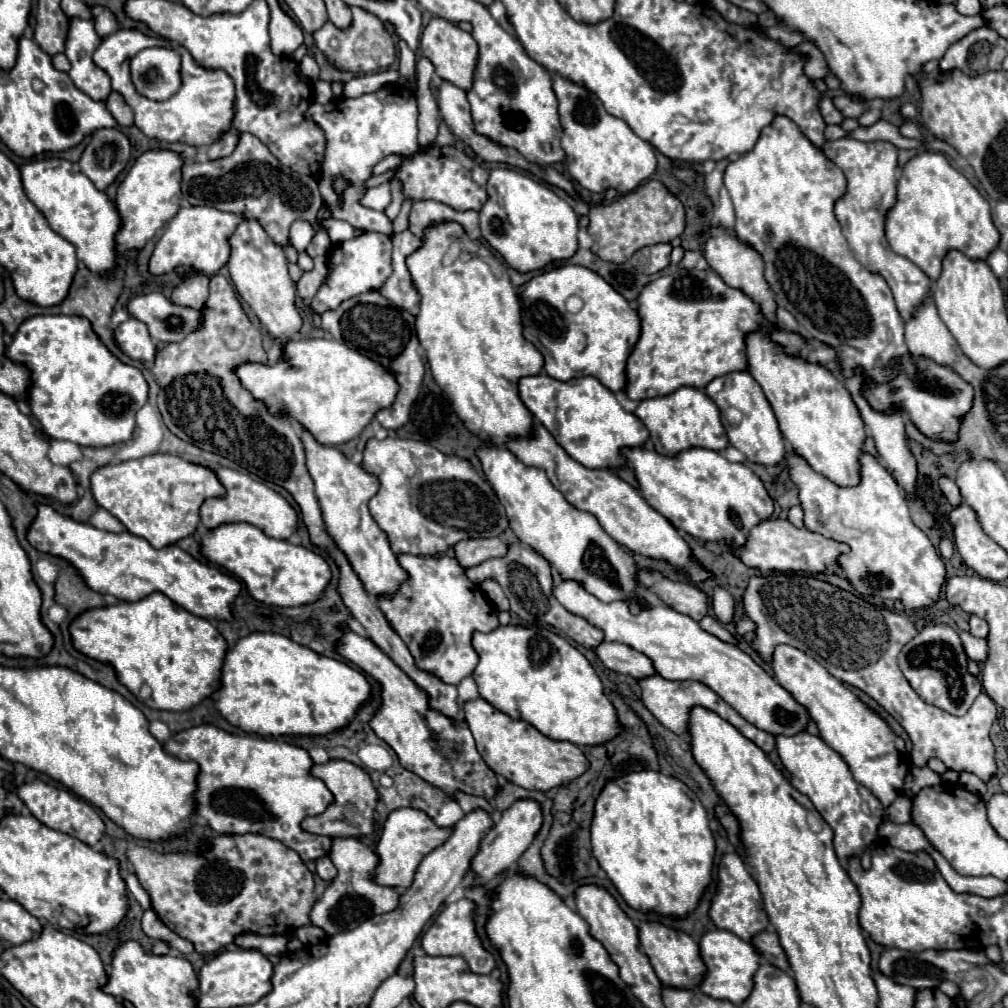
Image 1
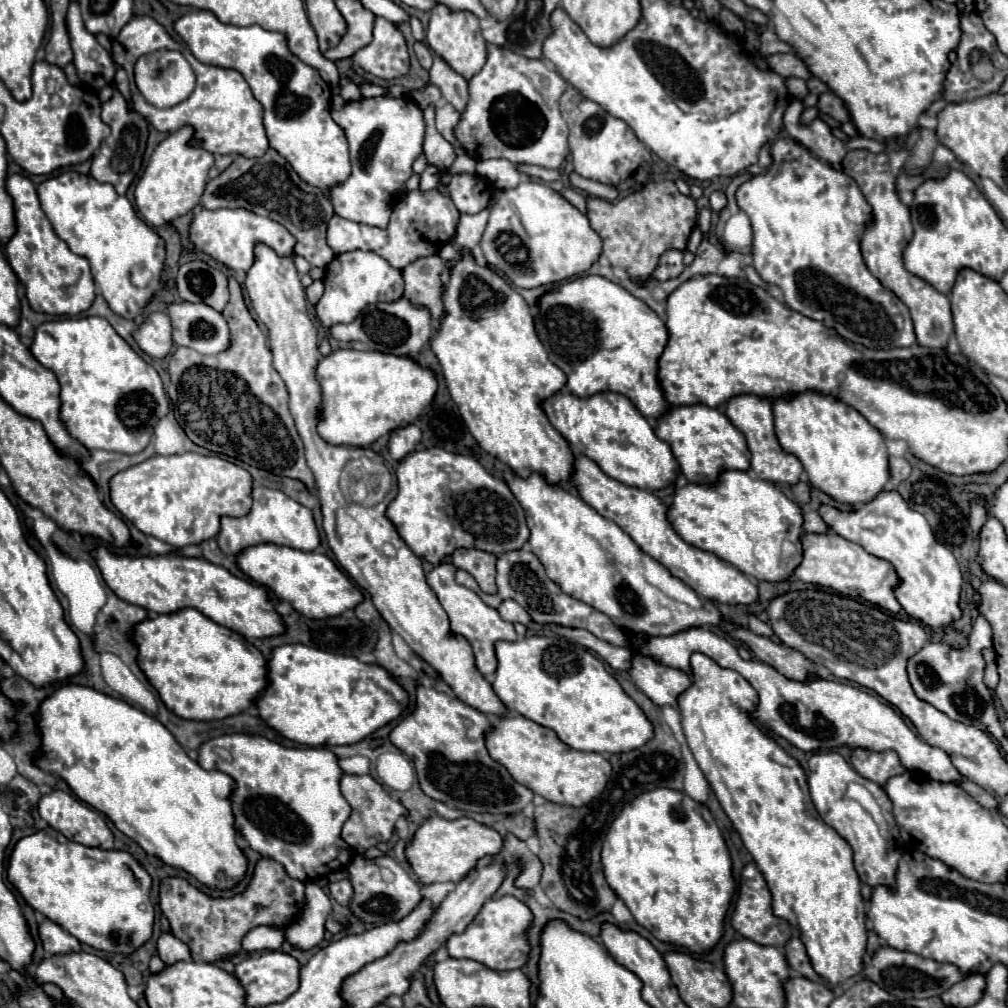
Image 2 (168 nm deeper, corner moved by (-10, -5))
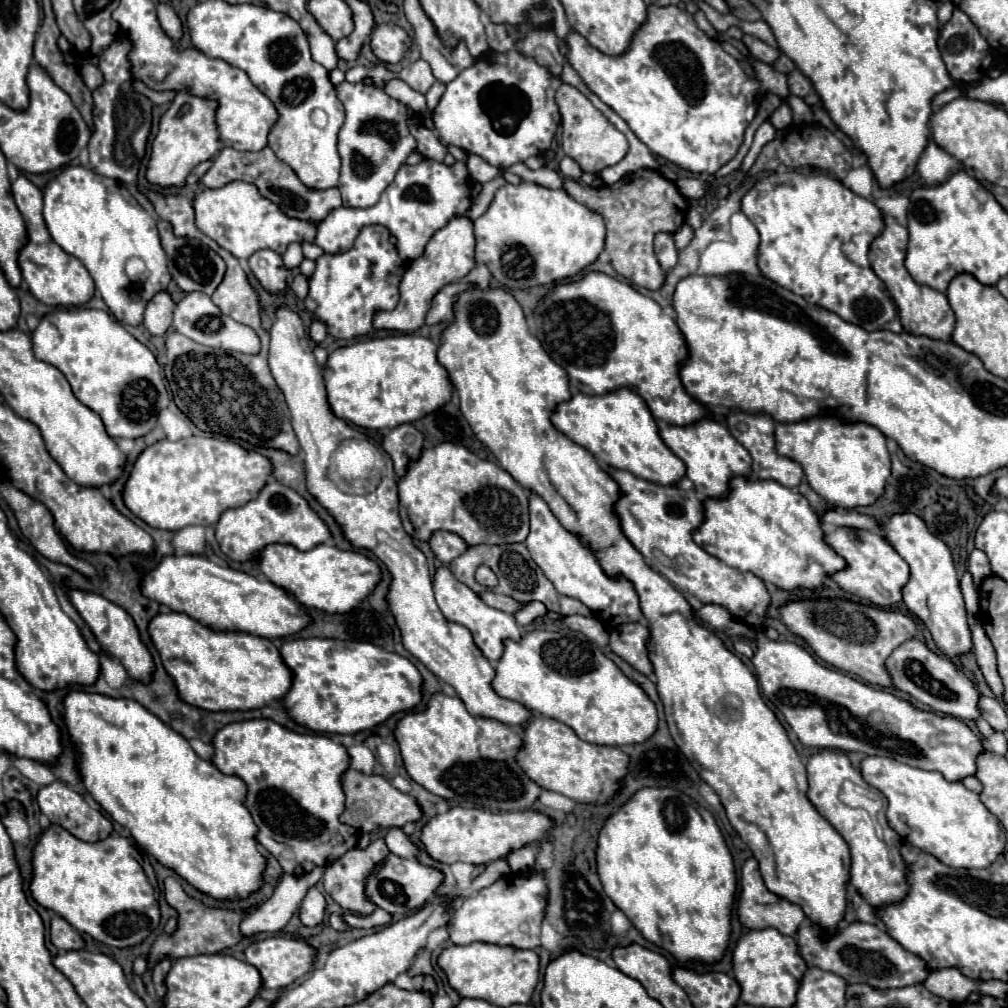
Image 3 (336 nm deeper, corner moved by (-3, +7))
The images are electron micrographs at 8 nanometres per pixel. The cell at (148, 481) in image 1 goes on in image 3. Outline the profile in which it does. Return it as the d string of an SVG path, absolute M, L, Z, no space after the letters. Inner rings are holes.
M191 436L177 442L159 440L133 466L125 484L125 506L153 528L181 530L191 524L211 526L227 508L255 500L267 484L273 464L267 456L229 440Z

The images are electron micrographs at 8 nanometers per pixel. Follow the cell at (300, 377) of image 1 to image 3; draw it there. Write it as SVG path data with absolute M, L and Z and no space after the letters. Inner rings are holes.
M419 334L371 338L339 348L329 354L323 376L335 416L369 430L415 422L447 404L453 392L447 370L437 362L437 344Z

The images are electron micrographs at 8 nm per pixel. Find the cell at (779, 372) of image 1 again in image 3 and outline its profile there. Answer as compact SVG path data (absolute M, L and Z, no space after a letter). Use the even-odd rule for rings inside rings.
M819 416L793 424L775 424L775 440L777 452L799 462L811 488L839 508L875 504L891 474L885 436L869 424L845 424L835 416Z

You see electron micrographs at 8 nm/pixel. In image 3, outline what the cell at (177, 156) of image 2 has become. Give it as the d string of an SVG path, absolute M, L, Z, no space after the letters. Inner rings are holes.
M187 90L177 92L171 108L161 118L159 134L153 140L153 154L147 166L149 182L159 186L183 186L187 174L195 168L195 164L211 160L223 148L215 124L217 106L219 104L213 98L199 98Z

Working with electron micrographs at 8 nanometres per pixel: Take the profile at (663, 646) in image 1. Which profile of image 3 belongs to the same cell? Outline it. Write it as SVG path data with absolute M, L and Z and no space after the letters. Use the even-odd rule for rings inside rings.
M763 632L757 638L753 666L761 692L783 712L803 746L887 756L921 770L941 772L951 782L977 772L975 760L985 752L985 744L965 722L919 710L889 690L871 688L839 670L825 668L793 642L773 642Z

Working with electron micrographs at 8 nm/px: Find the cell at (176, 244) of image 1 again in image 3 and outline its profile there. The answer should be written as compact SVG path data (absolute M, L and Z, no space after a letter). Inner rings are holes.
M231 182L223 188L205 188L193 200L197 228L213 238L221 248L229 250L235 258L249 258L257 250L269 248L283 254L291 242L313 242L317 234L317 224L313 220L289 218L275 202L261 196L255 184Z

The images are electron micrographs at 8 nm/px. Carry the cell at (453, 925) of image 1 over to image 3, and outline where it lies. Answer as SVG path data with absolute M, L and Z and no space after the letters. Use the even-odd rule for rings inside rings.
M529 872L527 876L509 874L457 904L449 928L449 938L453 944L489 942L513 948L537 948L545 908L547 882L541 872Z

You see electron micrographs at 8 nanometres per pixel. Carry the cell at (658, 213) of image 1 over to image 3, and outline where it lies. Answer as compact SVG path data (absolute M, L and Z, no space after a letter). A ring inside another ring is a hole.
M637 170L611 186L599 188L581 184L579 180L563 178L563 190L573 200L585 204L591 210L597 210L603 216L607 226L605 252L609 254L617 274L635 286L659 290L665 282L665 272L655 258L653 238L657 232L677 232L683 226L689 210L689 202L679 194L677 186L657 170Z

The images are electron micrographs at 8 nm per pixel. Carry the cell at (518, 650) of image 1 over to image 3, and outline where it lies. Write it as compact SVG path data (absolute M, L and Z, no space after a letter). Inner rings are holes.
M533 630L519 642L513 640L505 642L505 652L495 670L497 676L493 680L493 688L501 698L521 702L533 714L555 718L567 724L585 742L605 744L605 746L641 744L647 742L657 730L659 722L657 706L649 700L643 688L633 680L629 680L611 658L607 658L593 642L585 638L571 638L571 636L559 636L557 632Z

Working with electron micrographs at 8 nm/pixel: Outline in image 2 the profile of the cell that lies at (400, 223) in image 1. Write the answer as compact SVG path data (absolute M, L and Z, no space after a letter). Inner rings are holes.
M428 165L425 171L420 175L419 189L422 191L429 191L434 189L439 180L441 173L435 166Z

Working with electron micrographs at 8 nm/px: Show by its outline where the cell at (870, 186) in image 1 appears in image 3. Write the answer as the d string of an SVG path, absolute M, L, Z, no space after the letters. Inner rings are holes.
M885 218L883 232L871 244L871 266L875 274L885 282L887 292L895 300L903 330L915 336L927 336L933 340L949 342L951 332L955 328L955 314L947 302L947 296L929 286L919 286L909 276L905 268L905 252L907 252L907 228L903 228L895 218Z

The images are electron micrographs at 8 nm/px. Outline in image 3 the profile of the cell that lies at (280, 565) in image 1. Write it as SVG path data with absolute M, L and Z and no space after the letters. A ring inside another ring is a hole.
M271 544L261 552L257 566L275 586L293 594L303 606L329 614L351 612L375 590L383 574L379 564L361 552L339 550L331 544L319 544L307 552L301 552L287 544Z

